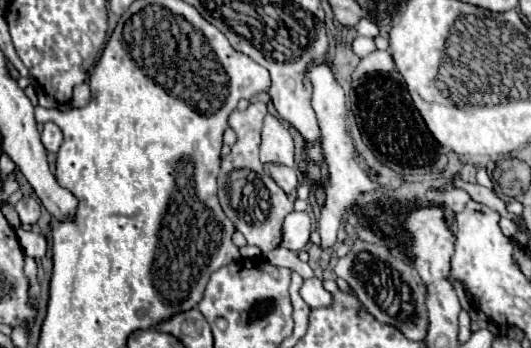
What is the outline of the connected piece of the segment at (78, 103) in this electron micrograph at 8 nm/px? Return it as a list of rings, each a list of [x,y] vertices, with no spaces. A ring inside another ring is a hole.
[[[81,84],[75,86],[70,104],[73,108],[80,108],[87,105],[90,98],[91,98],[90,87],[85,84]]]

